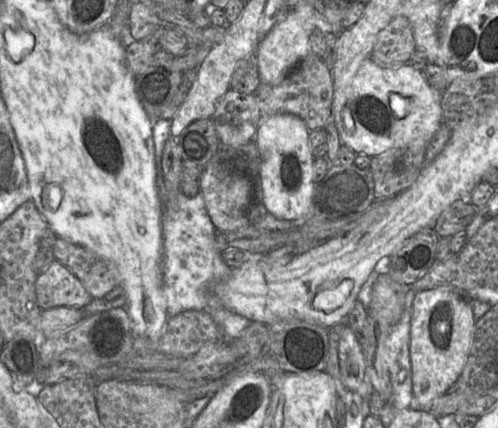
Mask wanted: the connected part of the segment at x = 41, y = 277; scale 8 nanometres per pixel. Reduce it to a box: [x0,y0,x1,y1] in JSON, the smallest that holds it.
[35,260,93,310]

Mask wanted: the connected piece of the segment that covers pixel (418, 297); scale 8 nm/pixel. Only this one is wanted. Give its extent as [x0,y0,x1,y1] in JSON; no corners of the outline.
[410,287,476,412]

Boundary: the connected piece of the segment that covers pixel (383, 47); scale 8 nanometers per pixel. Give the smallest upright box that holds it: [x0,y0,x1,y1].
[371,16,414,67]

